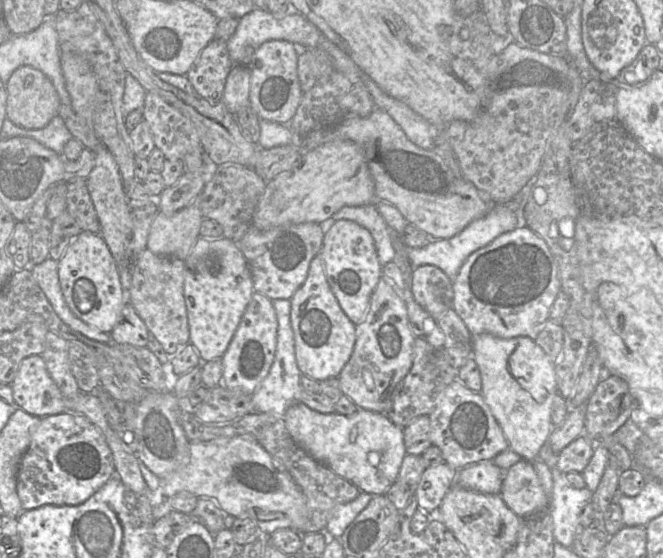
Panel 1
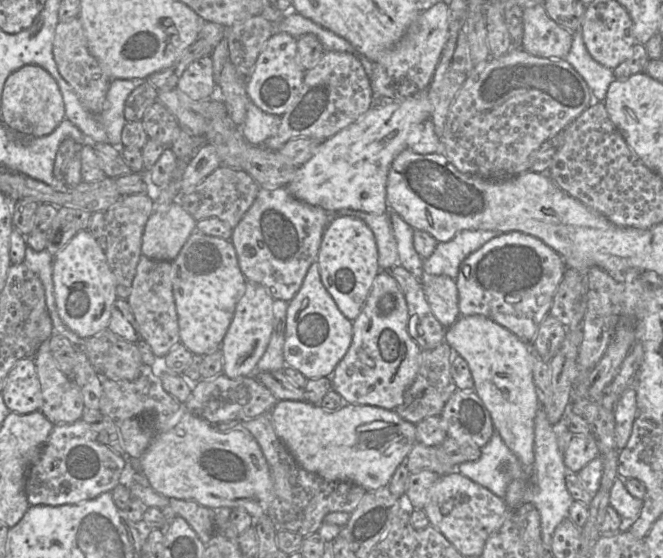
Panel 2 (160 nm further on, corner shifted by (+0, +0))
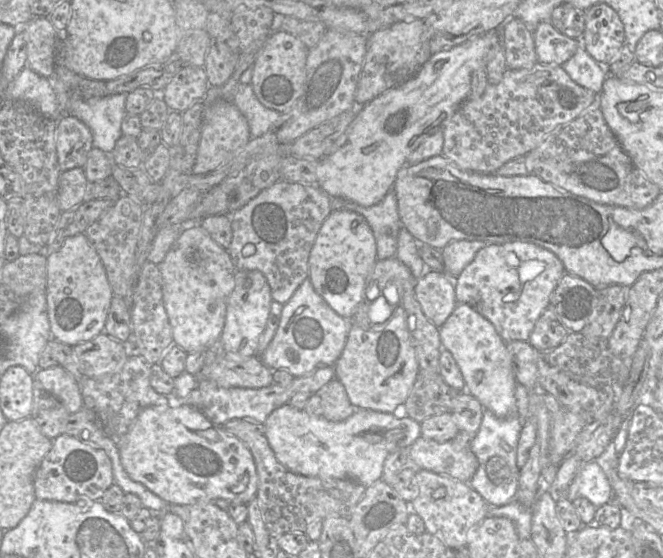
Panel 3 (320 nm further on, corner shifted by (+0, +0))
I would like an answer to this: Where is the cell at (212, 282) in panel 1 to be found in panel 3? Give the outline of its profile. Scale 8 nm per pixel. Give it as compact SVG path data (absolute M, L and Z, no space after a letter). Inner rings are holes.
M196 226L180 232L158 266L162 275L163 301L172 328L173 345L181 347L187 353L207 349L221 336L226 320L227 301L235 286L237 269L228 250L215 242L200 226Z

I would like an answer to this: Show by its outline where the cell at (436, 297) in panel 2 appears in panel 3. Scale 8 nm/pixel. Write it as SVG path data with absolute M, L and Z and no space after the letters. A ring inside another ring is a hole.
M426 269L414 288L424 315L438 328L457 305L455 282L443 271Z

